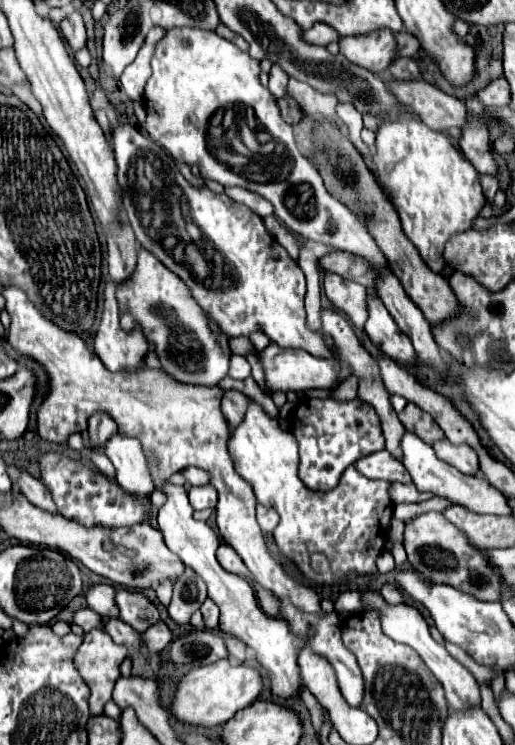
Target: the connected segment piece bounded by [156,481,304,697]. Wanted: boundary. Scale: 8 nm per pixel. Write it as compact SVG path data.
M164 481L162 493L166 495L166 503L160 507L156 521L158 521L160 533L164 537L164 543L172 553L176 553L182 559L182 563L186 567L194 569L206 583L208 597L220 609L220 631L244 641L252 649L256 659L268 671L274 695L296 697L300 683L302 683L300 669L296 665L298 651L304 647L302 641L298 641L298 637L294 637L290 633L290 629L286 629L286 621L282 621L280 617L268 617L266 613L260 611L256 595L246 579L234 577L218 565L216 549L220 545L220 539L208 523L194 519L194 509L188 501L186 489L182 485L172 485L172 483Z

